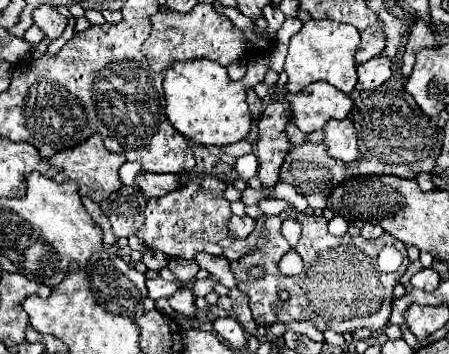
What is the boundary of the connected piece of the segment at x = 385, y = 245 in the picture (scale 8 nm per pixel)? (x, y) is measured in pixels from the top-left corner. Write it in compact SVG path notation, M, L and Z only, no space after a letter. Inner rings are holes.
M286 209L280 215L260 215L256 219L256 227L248 237L250 245L256 245L260 233L266 229L268 243L260 251L248 251L238 261L232 261L232 273L236 277L238 289L248 295L248 305L252 317L258 325L262 323L292 323L292 321L312 321L318 331L336 331L346 333L352 329L368 327L370 331L378 331L388 325L390 305L392 305L392 289L404 275L410 259L406 257L406 245L392 235L384 233L376 239L342 235L334 237L326 231L326 217L306 215L296 209ZM296 215L302 223L302 237L296 247L296 253L304 261L304 269L298 277L284 277L278 271L278 261L286 251L290 251L288 241L280 233L280 223L286 217ZM252 265L264 265L264 279L250 279L248 269ZM278 291L290 291L288 301L278 299Z

